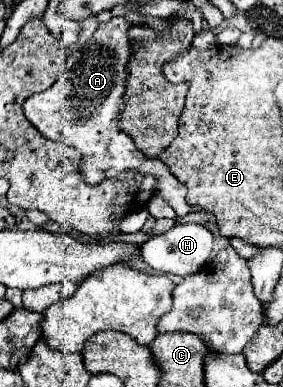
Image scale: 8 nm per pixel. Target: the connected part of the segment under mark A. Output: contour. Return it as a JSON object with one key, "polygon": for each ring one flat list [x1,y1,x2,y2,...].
{"polygon":[[112,17,110,21,100,23,90,41,86,41,84,47,70,57,74,59,74,63,80,63,80,69,76,65,70,71,64,71,50,89,28,97,24,103,24,113,26,119,46,139,60,141,82,151,82,175,84,181,88,181,90,185,98,185,100,181,130,169,156,175,156,195,166,199,178,217,184,217,192,211,192,207,186,201,184,183,180,183,162,161,146,161,146,157,136,149,132,137,128,137,118,125,120,113,126,105,122,95,126,89,126,65,130,59,128,29,130,25,128,21,124,21,124,17]]}

